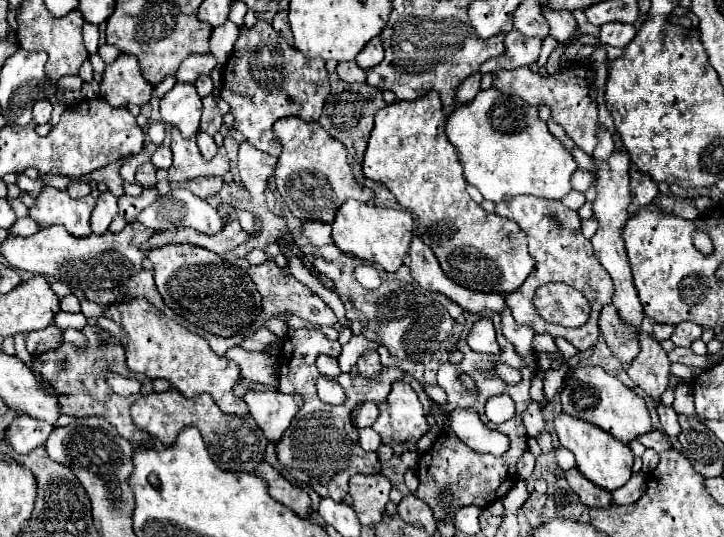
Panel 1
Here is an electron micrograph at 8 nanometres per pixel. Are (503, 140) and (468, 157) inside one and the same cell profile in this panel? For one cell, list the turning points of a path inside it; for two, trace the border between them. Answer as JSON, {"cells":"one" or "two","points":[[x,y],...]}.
{"cells":"one","points":[[486,150]]}

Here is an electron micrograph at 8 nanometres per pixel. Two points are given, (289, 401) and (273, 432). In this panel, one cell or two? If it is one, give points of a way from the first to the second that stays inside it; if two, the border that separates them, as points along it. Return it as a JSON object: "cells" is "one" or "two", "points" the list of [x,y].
{"cells":"one","points":[[282,417]]}

